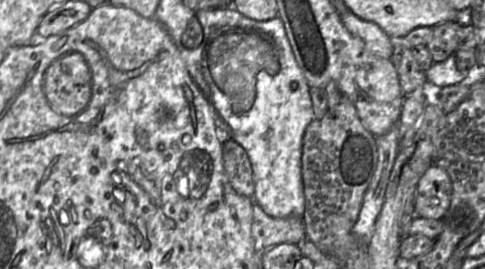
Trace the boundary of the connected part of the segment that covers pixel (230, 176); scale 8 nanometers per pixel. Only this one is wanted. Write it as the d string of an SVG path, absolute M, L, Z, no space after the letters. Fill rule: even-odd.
M233 140L222 143L222 160L227 179L234 191L253 199L254 182L250 161L244 149Z

